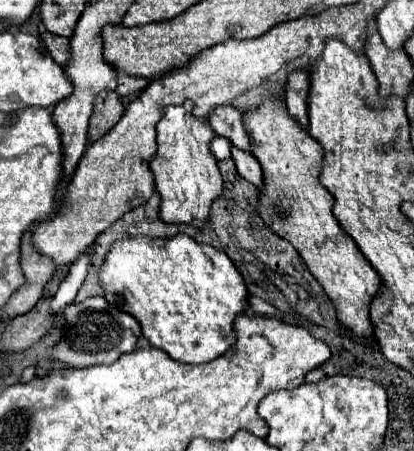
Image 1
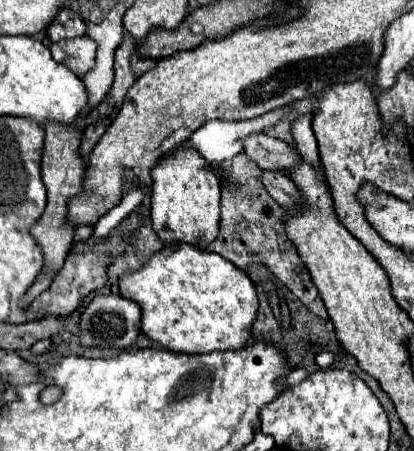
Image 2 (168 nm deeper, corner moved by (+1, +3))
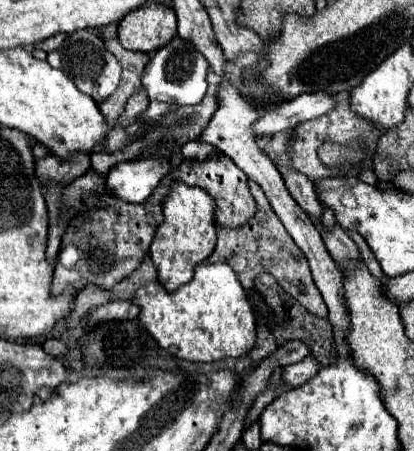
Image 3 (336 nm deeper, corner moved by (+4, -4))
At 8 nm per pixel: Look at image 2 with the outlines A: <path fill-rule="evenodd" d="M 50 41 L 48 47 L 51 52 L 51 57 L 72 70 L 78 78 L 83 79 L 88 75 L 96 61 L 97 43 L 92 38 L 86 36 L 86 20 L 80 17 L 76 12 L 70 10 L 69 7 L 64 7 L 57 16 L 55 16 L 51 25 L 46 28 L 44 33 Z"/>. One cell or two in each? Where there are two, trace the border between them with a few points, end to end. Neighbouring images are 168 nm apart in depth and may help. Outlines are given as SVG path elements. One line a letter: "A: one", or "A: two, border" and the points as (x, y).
A: two, border (85, 35), (82, 34), (50, 43)

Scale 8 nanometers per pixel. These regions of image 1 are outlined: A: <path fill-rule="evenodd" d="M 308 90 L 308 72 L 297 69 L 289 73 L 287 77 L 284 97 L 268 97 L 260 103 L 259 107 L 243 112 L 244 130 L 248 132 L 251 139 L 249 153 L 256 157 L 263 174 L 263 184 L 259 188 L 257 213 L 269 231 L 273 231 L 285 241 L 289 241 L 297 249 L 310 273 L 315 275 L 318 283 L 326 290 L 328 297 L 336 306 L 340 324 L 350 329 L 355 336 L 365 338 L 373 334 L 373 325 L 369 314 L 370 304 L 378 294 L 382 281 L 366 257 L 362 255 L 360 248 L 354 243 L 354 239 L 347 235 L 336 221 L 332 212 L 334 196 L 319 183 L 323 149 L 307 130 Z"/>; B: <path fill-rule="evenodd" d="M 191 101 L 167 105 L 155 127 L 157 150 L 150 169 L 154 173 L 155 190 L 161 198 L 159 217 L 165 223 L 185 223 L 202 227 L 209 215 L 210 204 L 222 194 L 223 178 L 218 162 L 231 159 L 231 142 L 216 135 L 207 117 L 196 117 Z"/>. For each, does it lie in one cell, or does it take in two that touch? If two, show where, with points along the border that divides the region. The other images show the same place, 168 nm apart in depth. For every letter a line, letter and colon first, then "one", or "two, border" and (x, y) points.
A: two, border (284, 97), (288, 111), (306, 128)
B: two, border (216, 135), (211, 140), (209, 149), (217, 162)

